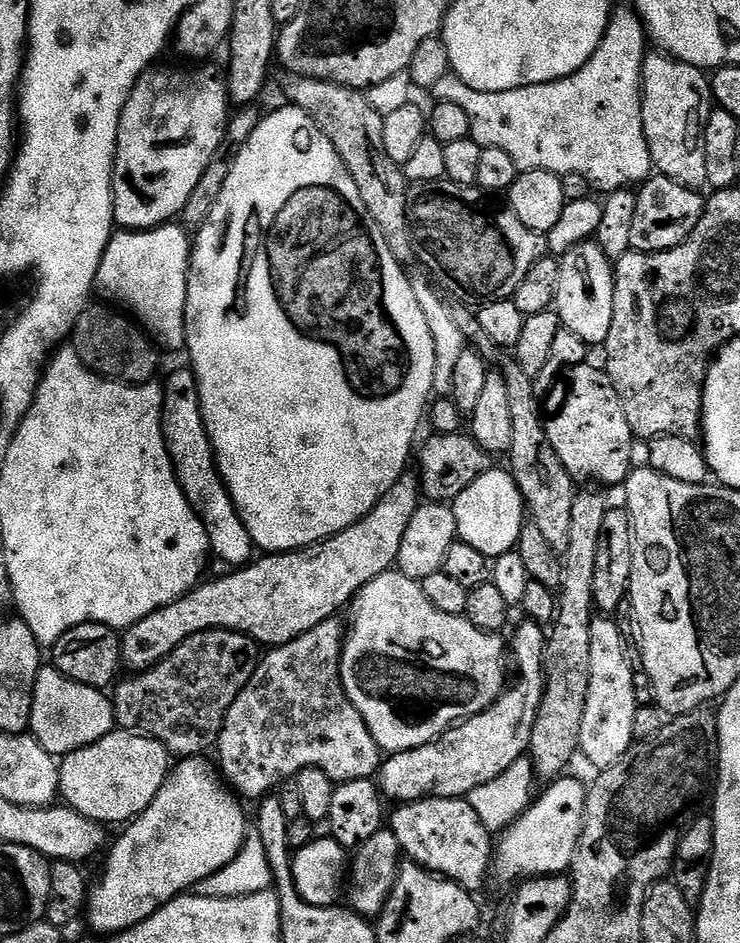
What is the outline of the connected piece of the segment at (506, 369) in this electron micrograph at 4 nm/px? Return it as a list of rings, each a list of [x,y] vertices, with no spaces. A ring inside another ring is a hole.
[[[508,358],[508,360],[498,364],[498,371],[506,378],[506,390],[510,397],[510,414],[513,417],[511,427],[514,442],[506,453],[506,460],[512,463],[510,471],[524,499],[524,507],[530,517],[530,523],[538,526],[538,530],[542,530],[542,535],[546,537],[546,542],[550,542],[550,546],[556,552],[563,554],[566,546],[570,546],[570,510],[574,510],[574,498],[578,491],[577,485],[566,470],[566,466],[562,466],[558,454],[554,454],[554,446],[550,446],[550,438],[546,438],[546,430],[544,429],[546,420],[543,415],[540,417],[542,400],[541,397],[536,395],[532,385],[533,377],[527,376],[523,372],[522,366],[518,366],[515,358]]]

